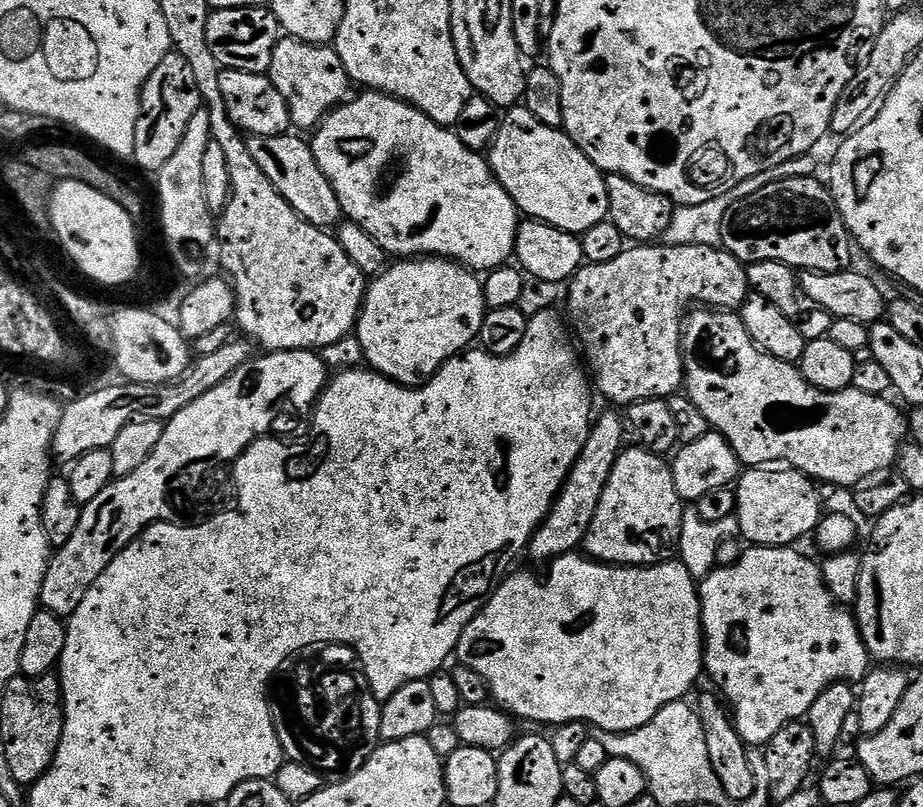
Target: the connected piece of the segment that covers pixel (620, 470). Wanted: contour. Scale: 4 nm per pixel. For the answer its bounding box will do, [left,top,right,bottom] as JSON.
[583,447,686,568]

